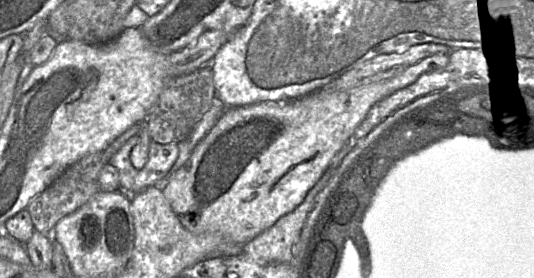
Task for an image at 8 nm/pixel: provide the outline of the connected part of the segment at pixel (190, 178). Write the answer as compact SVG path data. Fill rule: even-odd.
M434 54L422 59L404 71L401 71L389 78L365 84L350 90L332 90L327 88L320 88L307 95L290 100L263 100L249 105L226 108L221 99L215 96L213 98L210 109L204 114L199 123L190 131L189 135L184 140L177 143L179 148L179 155L175 161L175 164L171 168L172 170L177 171L168 181L168 185L164 188L164 196L168 200L173 211L180 218L183 226L188 231L194 234L216 232L231 242L245 245L261 232L271 227L280 217L296 208L304 200L308 191L320 179L333 157L348 141L350 136L353 134L358 125L365 119L369 110L375 103L394 93L395 91L412 84L418 79L419 76L424 73L444 70L448 63L448 54Z

